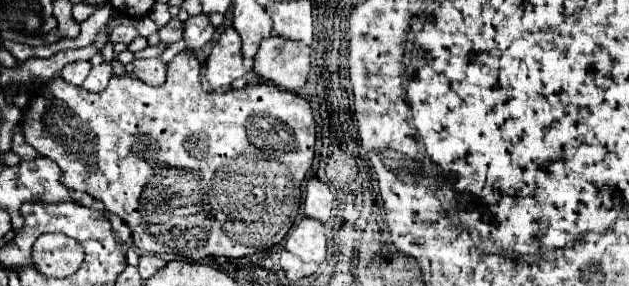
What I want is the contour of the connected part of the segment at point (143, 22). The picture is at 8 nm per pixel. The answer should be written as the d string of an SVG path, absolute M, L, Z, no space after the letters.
M148 16L138 18L138 20L136 20L136 28L138 28L138 32L140 32L144 38L148 38L148 36L154 34L154 32L158 32L158 26L156 26Z

